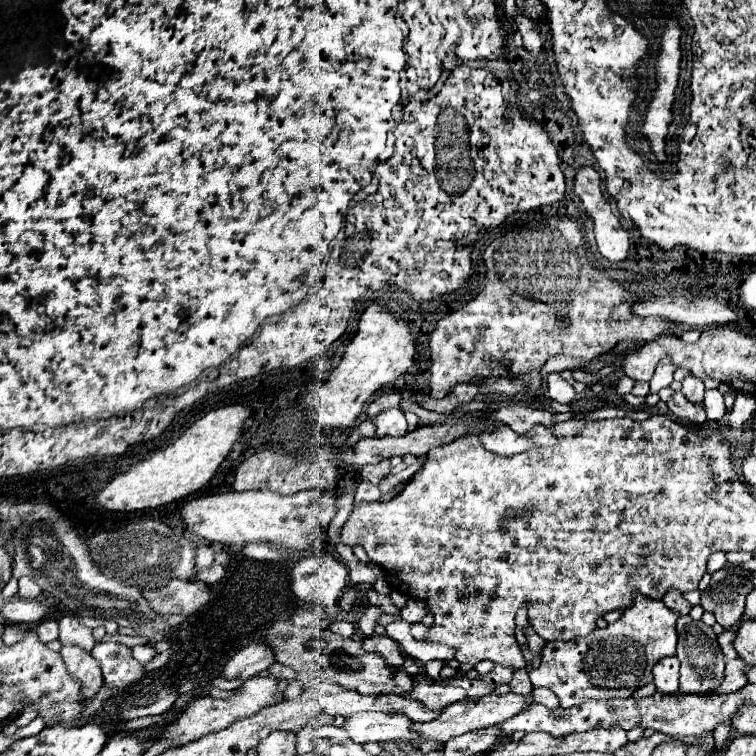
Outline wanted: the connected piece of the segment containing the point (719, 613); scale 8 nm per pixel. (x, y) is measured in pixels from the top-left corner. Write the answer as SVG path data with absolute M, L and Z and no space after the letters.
M718 570L712 574L708 588L700 596L700 606L706 612L714 612L716 622L730 630L742 620L744 596L754 588L746 570Z

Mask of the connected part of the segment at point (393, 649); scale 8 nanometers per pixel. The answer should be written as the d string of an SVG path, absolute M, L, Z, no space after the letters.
M370 636L364 640L362 648L364 648L364 652L374 652L374 654L382 656L384 662L392 668L398 668L404 662L400 646L394 640L390 640L388 636Z

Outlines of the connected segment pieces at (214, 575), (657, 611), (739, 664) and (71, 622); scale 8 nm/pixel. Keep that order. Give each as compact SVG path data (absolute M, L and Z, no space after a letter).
M214 564L210 570L198 570L196 580L202 580L202 582L206 582L206 584L218 584L224 576L226 576L224 568L222 568L220 564Z
M644 596L636 598L636 604L628 610L624 610L622 618L618 618L614 624L608 624L606 628L596 628L588 636L574 640L574 642L548 642L542 648L542 660L540 666L530 672L530 680L534 686L550 688L558 700L560 708L572 708L578 704L584 704L586 700L610 700L610 698L630 698L634 690L650 684L654 680L652 668L666 656L676 654L676 612L664 608L662 600L644 600Z
M740 658L736 660L730 660L726 664L726 676L724 676L724 682L722 686L716 690L716 692L736 692L740 688L744 688L748 684L748 678L744 674L744 662Z
M60 618L60 642L62 644L76 644L90 652L94 648L94 638L92 630L86 628L84 624L78 622L78 618Z

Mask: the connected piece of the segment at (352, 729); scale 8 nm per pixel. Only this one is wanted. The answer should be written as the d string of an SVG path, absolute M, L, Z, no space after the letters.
M358 712L346 718L344 730L358 744L386 740L422 740L420 734L412 732L412 722L396 712Z

